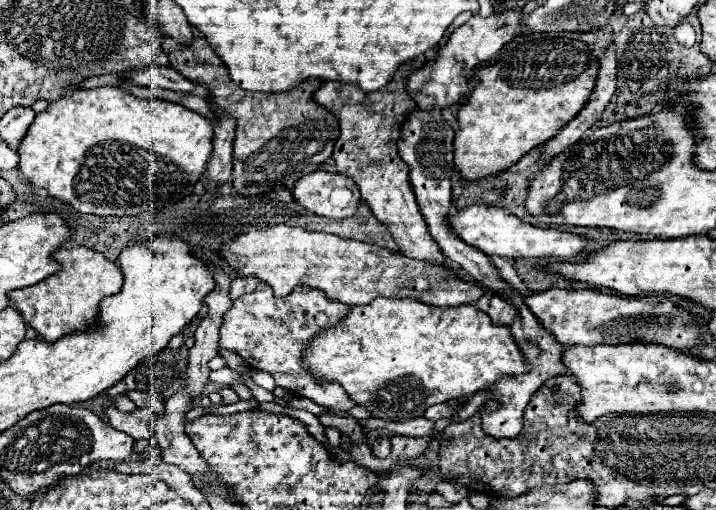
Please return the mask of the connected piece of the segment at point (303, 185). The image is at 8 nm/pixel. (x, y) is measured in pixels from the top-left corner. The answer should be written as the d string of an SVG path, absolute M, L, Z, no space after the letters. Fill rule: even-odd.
M312 172L302 176L292 188L294 202L316 216L342 220L354 216L360 204L360 192L350 178L330 172Z

